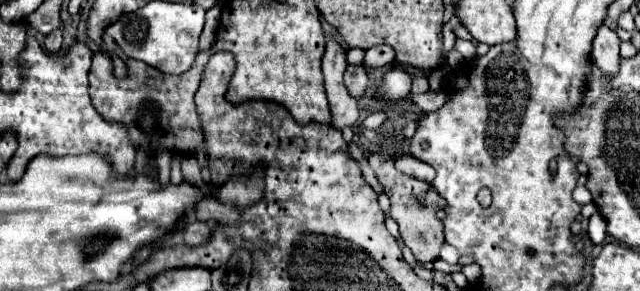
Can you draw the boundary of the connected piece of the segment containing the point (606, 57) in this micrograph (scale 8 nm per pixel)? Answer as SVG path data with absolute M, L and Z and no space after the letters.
M602 23L592 41L592 61L602 69L604 75L616 73L620 61L618 47L620 47L620 37L616 35L616 31L606 27L606 23Z

